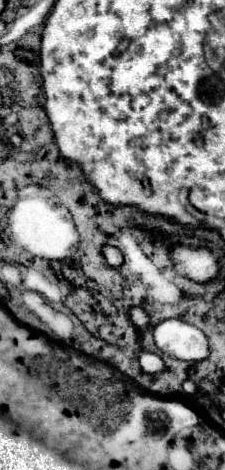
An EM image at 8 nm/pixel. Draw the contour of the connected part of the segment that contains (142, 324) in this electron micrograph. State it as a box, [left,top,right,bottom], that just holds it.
[131,306,151,336]

